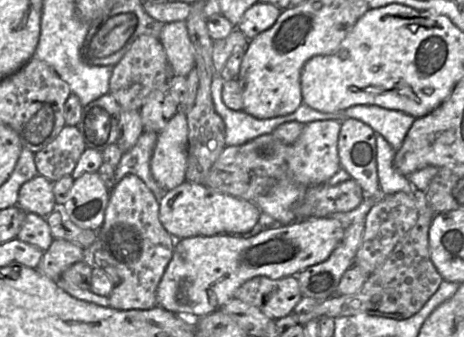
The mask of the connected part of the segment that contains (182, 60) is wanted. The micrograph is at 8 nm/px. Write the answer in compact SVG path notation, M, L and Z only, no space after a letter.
M186 21L165 24L159 39L167 54L170 73L187 77L195 68L195 58Z

